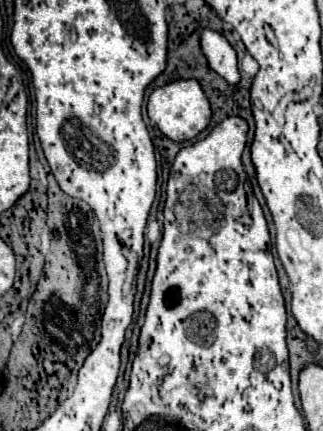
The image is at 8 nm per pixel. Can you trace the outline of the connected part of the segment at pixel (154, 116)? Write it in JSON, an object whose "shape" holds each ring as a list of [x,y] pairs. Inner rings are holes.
{"shape":[[[180,78],[180,80],[172,80],[164,86],[154,88],[146,102],[146,110],[148,110],[150,120],[160,128],[160,132],[176,142],[186,142],[186,140],[196,138],[202,130],[206,130],[210,122],[210,104],[198,80]]]}

